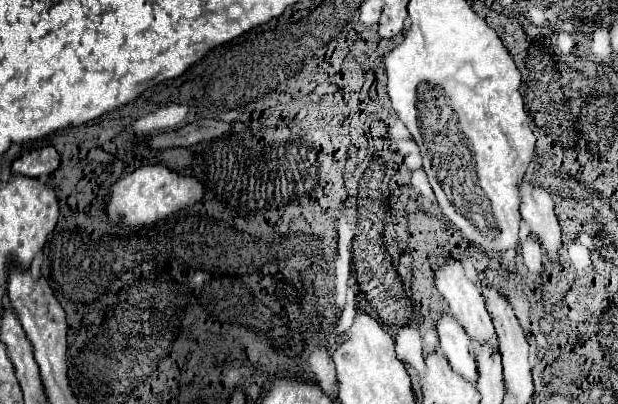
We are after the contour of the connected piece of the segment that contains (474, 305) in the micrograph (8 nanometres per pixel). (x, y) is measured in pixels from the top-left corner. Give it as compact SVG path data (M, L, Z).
M449 259L443 267L439 267L437 271L437 279L435 285L439 289L439 293L443 295L445 303L449 305L449 313L461 323L461 327L465 329L465 333L479 345L489 345L497 351L499 343L497 343L497 335L495 335L495 327L491 323L491 317L485 309L485 301L481 297L481 291L475 287L475 283L471 279L467 279L465 269L461 267L461 263L457 263L455 259Z

